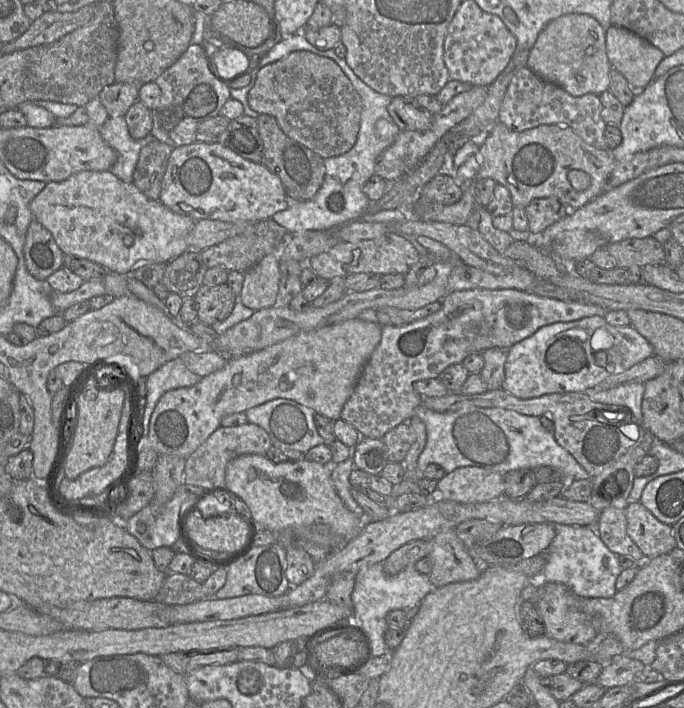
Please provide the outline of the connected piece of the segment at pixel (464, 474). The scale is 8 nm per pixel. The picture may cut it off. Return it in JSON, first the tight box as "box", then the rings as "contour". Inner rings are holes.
{"box":[433,467,504,503],"contour":[[[461,467],[438,480],[433,500],[482,503],[504,495],[503,474],[481,467]]]}

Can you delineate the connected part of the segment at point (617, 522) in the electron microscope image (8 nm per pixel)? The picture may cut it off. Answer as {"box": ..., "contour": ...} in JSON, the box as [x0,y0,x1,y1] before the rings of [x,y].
{"box":[595,507,650,565],"contour":[[[609,507],[603,510],[595,530],[609,550],[618,556],[630,556],[640,565],[650,560],[627,533],[625,508]]]}

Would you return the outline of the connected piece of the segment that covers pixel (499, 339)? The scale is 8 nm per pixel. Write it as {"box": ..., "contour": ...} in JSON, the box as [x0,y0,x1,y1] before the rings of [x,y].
{"box":[340,289,612,439],"contour":[[[469,289],[448,292],[441,304],[437,312],[422,320],[405,326],[381,326],[381,340],[363,367],[354,391],[340,414],[340,419],[353,425],[363,437],[382,439],[389,430],[413,416],[422,398],[414,389],[416,381],[437,378],[446,367],[461,363],[470,354],[482,353],[489,348],[508,349],[543,326],[591,316],[604,316],[607,311],[612,311],[595,304],[565,302],[515,289]]]}

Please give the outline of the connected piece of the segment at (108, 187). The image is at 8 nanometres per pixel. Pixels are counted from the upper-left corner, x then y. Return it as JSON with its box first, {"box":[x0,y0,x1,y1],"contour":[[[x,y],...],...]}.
{"box":[30,171,196,274],"contour":[[[82,171],[71,175],[61,182],[48,182],[44,189],[30,202],[30,210],[33,218],[51,232],[57,245],[64,254],[91,260],[104,266],[108,272],[119,274],[128,274],[133,267],[140,263],[169,263],[171,260],[188,251],[187,236],[192,231],[196,222],[190,217],[172,211],[160,200],[149,199],[133,183],[124,182],[110,171]]]}

